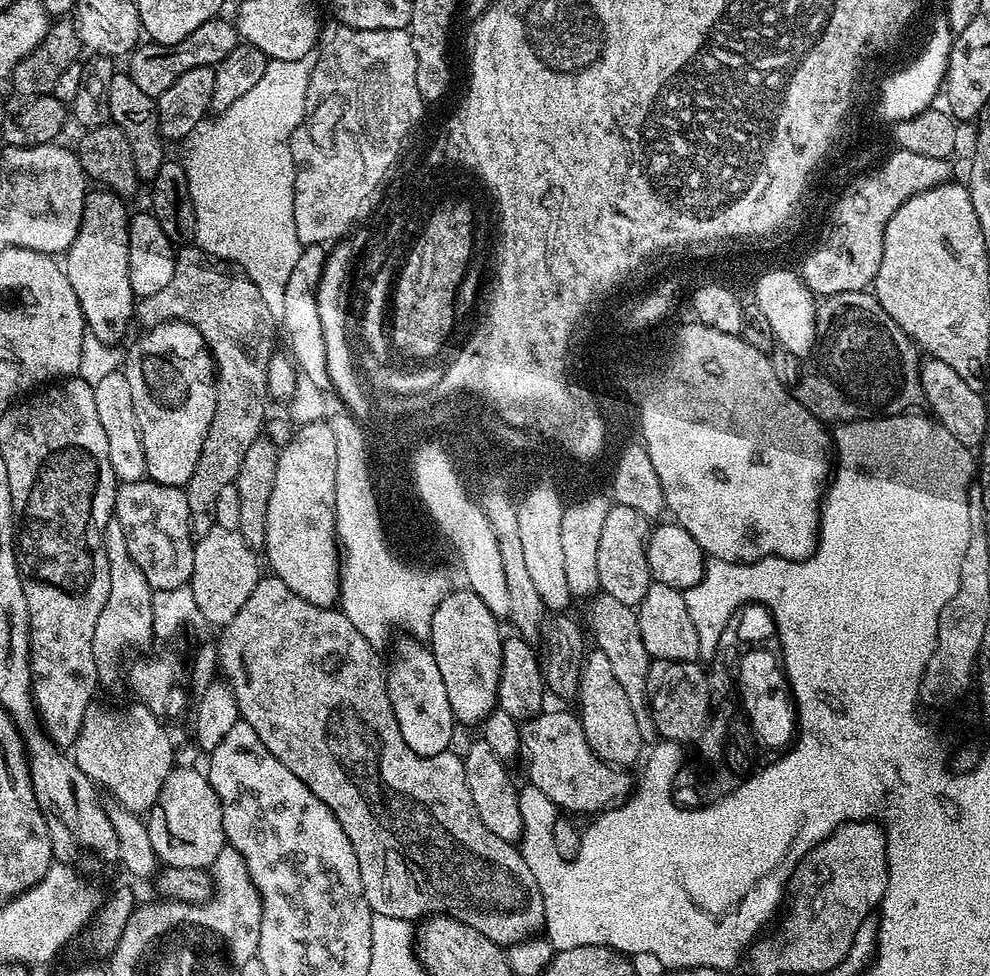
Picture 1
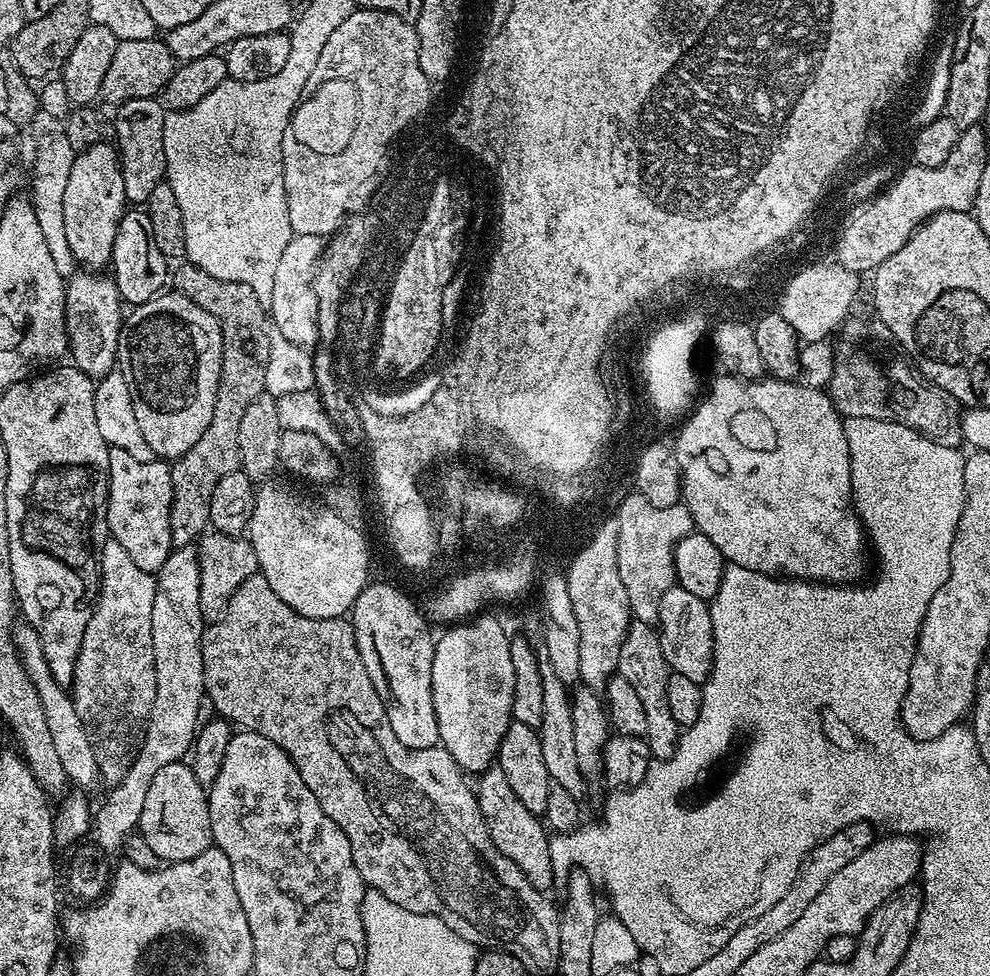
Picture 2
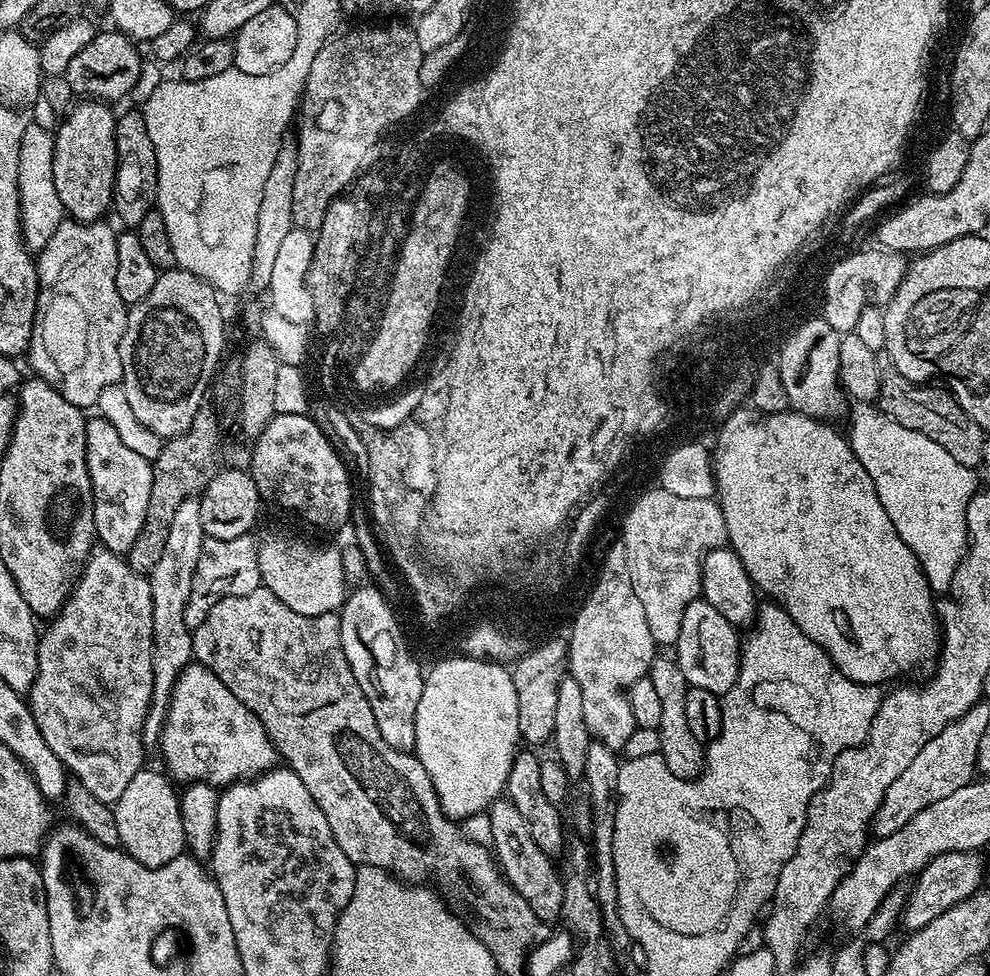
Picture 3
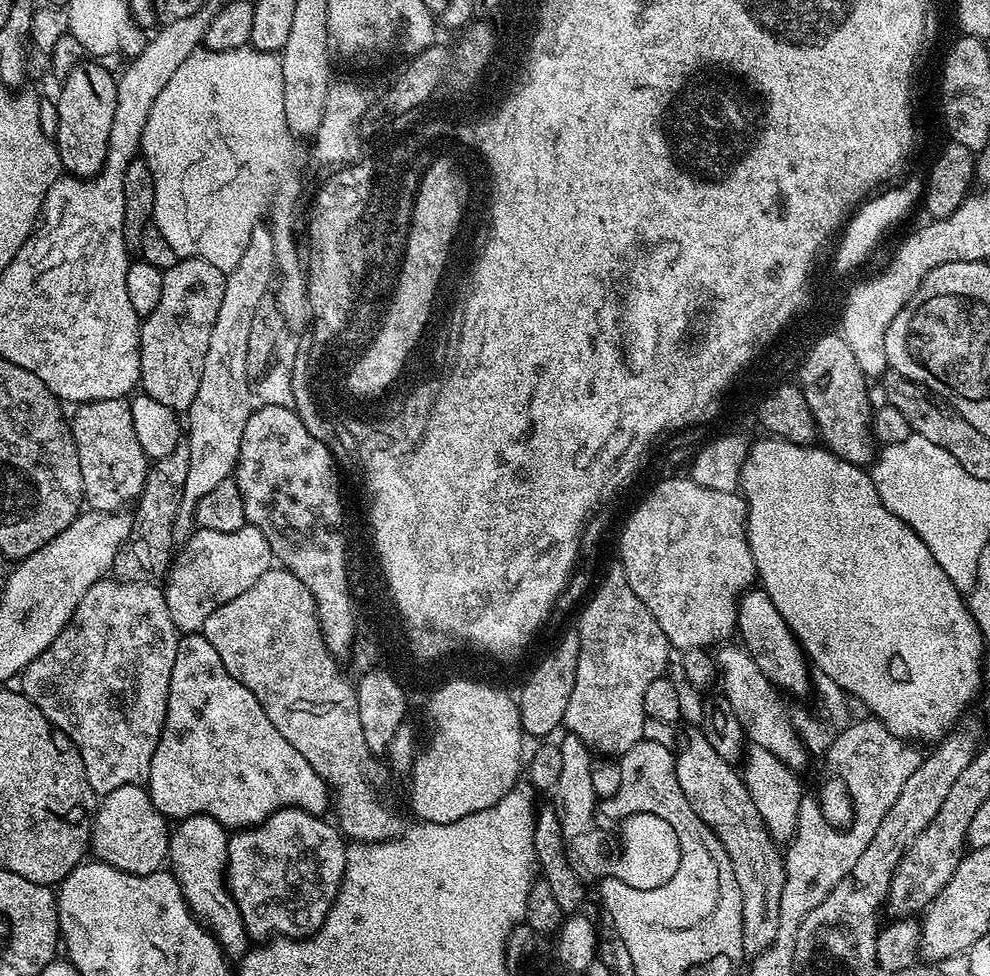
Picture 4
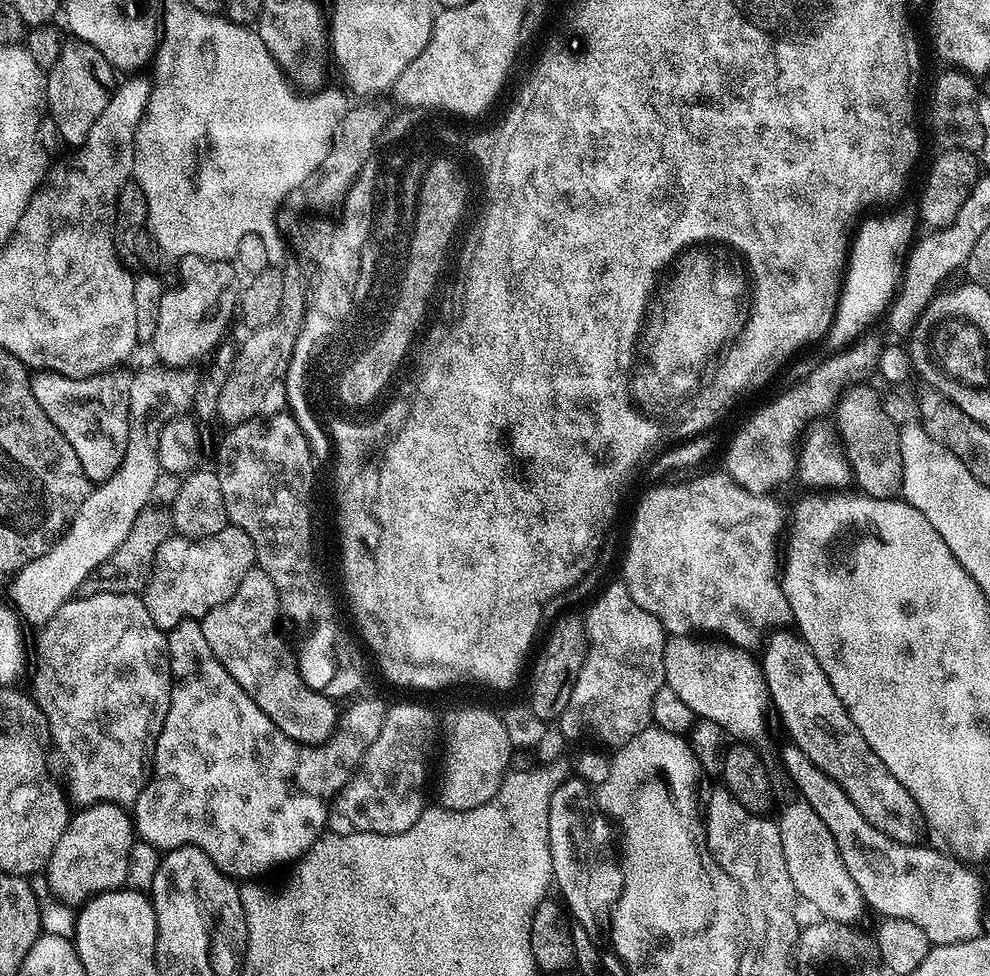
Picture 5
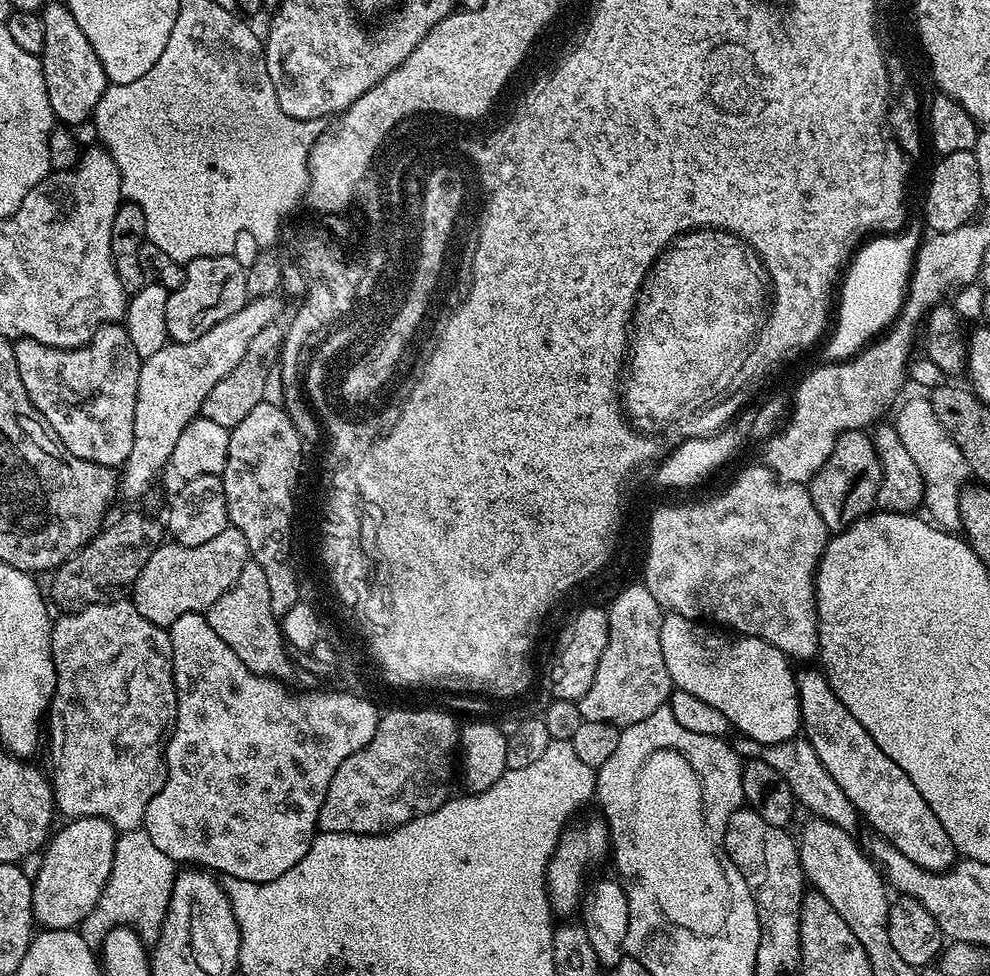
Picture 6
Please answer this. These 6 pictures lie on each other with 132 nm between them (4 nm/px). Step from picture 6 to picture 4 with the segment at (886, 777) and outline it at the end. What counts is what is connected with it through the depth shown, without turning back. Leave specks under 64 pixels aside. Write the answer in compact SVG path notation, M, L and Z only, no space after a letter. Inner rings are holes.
M753 586L740 597L736 605L735 631L740 632L739 643L747 648L750 658L754 658L754 666L758 666L762 674L766 674L768 681L777 690L784 694L789 692L792 696L804 696L810 692L810 664L804 655L804 649L793 636L786 618L778 614L778 606L770 602L763 588Z

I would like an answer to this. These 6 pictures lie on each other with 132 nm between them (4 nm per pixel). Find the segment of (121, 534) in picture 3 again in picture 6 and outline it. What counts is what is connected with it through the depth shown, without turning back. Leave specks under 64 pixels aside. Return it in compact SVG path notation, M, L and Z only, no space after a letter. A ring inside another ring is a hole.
M123 323L102 325L92 336L92 341L81 348L55 348L37 340L17 339L12 349L28 401L40 411L42 418L46 418L66 450L83 460L105 464L107 468L123 465L134 446L134 406L142 363L142 358L138 350L134 350L134 342L130 342L130 334Z

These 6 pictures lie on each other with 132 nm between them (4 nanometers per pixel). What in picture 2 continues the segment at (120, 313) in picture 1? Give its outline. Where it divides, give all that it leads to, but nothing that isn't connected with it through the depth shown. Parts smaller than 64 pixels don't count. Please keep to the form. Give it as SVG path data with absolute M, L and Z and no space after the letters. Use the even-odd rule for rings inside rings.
M101 142L99 144L91 144L89 148L81 148L76 153L74 164L70 166L70 178L66 178L66 188L62 194L62 218L66 222L66 242L70 242L70 250L72 251L72 259L77 265L83 266L88 270L100 270L111 261L112 247L114 246L114 234L118 234L118 222L122 222L128 199L126 198L126 190L122 186L122 170L120 169L120 154L116 151L111 143Z

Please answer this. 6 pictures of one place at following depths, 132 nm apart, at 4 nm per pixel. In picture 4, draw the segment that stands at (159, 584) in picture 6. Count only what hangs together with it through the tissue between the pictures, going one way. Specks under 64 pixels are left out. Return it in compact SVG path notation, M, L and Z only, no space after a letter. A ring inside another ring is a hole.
M249 523L229 532L196 528L181 548L184 549L175 555L163 585L170 622L174 622L180 634L199 633L206 618L210 618L218 606L226 606L230 598L238 598L238 594L250 590L274 564L266 534Z

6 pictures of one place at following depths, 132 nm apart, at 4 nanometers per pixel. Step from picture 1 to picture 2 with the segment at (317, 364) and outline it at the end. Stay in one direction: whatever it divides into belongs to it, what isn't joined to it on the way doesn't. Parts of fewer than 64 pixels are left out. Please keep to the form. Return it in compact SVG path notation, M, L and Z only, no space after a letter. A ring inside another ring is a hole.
M294 234L290 242L286 242L286 250L282 250L278 270L274 273L274 294L270 301L271 323L279 339L309 350L316 348L319 338L319 302L315 296L314 282L325 245L325 237L318 234Z

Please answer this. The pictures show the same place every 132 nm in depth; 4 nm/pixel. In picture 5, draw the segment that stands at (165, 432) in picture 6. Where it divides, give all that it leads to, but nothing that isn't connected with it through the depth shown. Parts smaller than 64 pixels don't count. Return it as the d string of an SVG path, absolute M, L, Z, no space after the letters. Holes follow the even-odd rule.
M167 366L155 367L146 369L141 376L137 375L132 381L130 438L128 449L118 470L108 479L99 481L98 486L89 491L87 499L79 503L80 510L76 517L73 520L71 517L70 523L65 527L64 535L46 550L46 554L34 558L34 562L22 566L19 572L11 577L10 600L25 625L51 625L52 620L62 610L64 603L73 599L83 589L86 581L96 573L98 566L102 566L102 562L106 562L106 558L110 558L110 554L114 554L114 550L118 550L118 546L126 542L126 534L130 534L138 514L142 514L142 510L149 507L151 500L148 499L151 498L152 491L155 490L156 483L160 480L160 467L162 468L160 437L164 425L173 418L183 417L187 413L184 411L196 400L196 376L192 370Z

